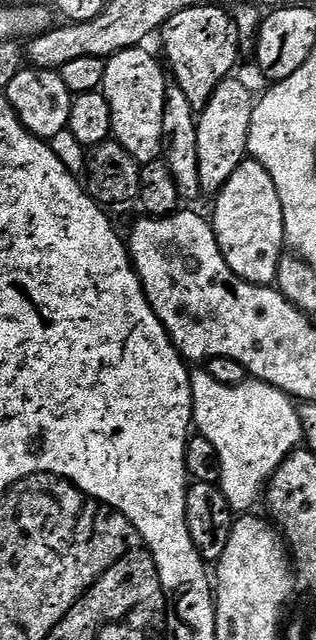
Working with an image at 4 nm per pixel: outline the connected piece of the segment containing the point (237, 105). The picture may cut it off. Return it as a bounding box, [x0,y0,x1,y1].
[197,79,257,194]

